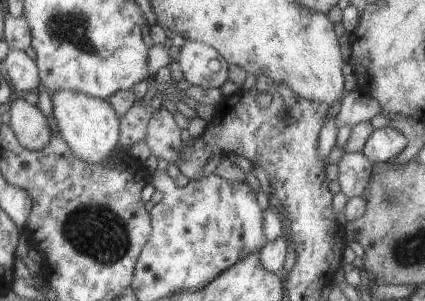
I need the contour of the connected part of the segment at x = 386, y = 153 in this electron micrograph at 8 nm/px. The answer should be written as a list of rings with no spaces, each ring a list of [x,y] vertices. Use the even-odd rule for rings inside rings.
[[[389,125],[374,129],[362,151],[375,165],[394,160],[406,147],[407,136]]]

